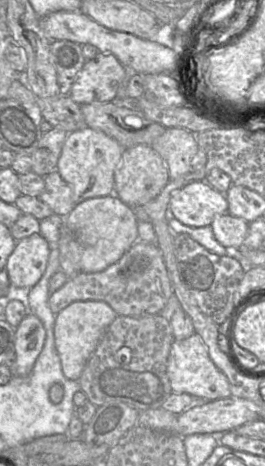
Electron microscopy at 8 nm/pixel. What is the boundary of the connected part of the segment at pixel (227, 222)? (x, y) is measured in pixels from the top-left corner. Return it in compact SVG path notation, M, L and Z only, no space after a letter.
M226 212L216 215L210 226L217 241L229 250L237 250L242 247L248 225L245 219Z

